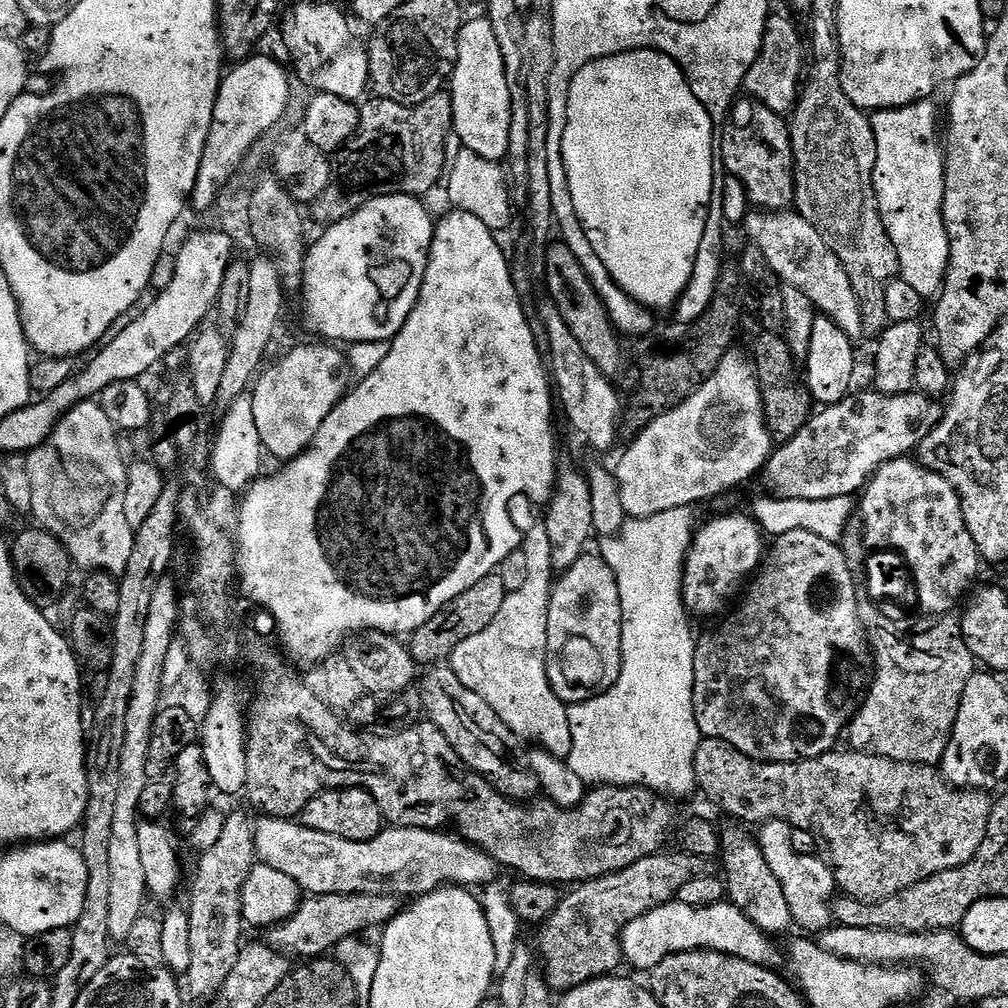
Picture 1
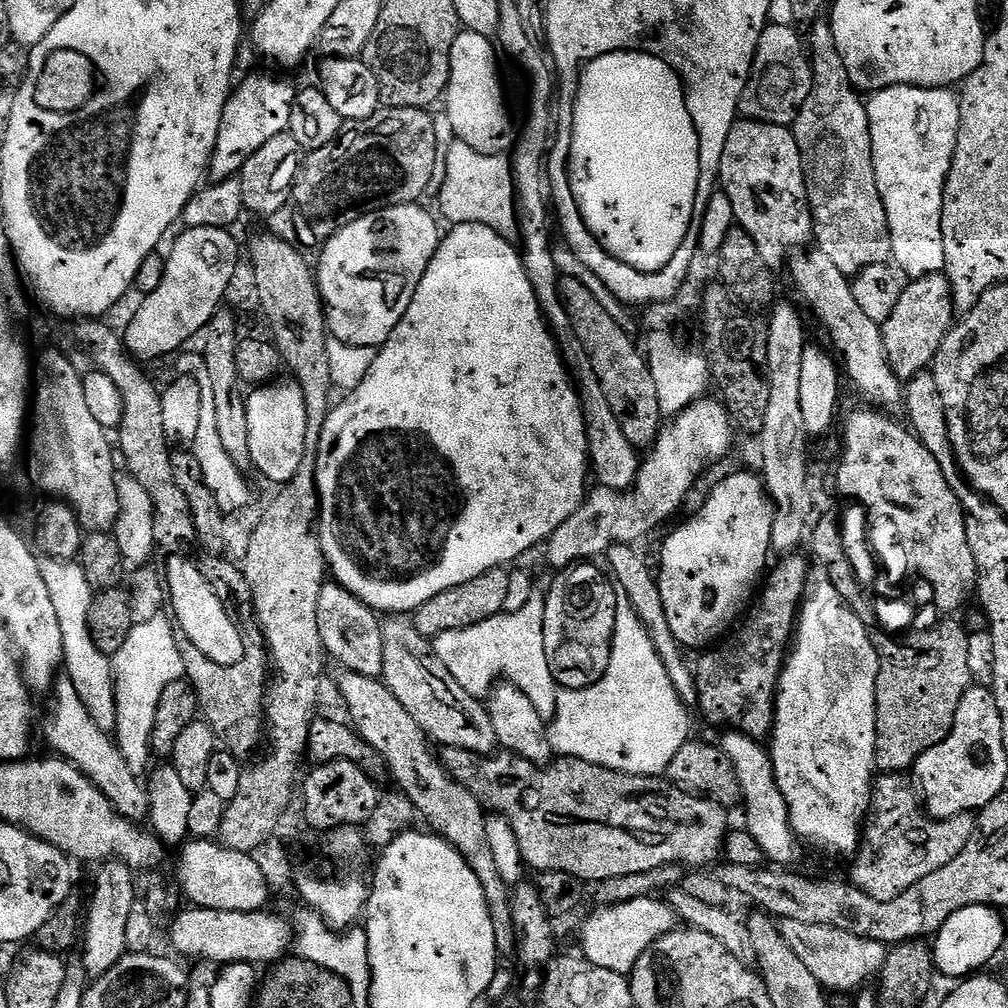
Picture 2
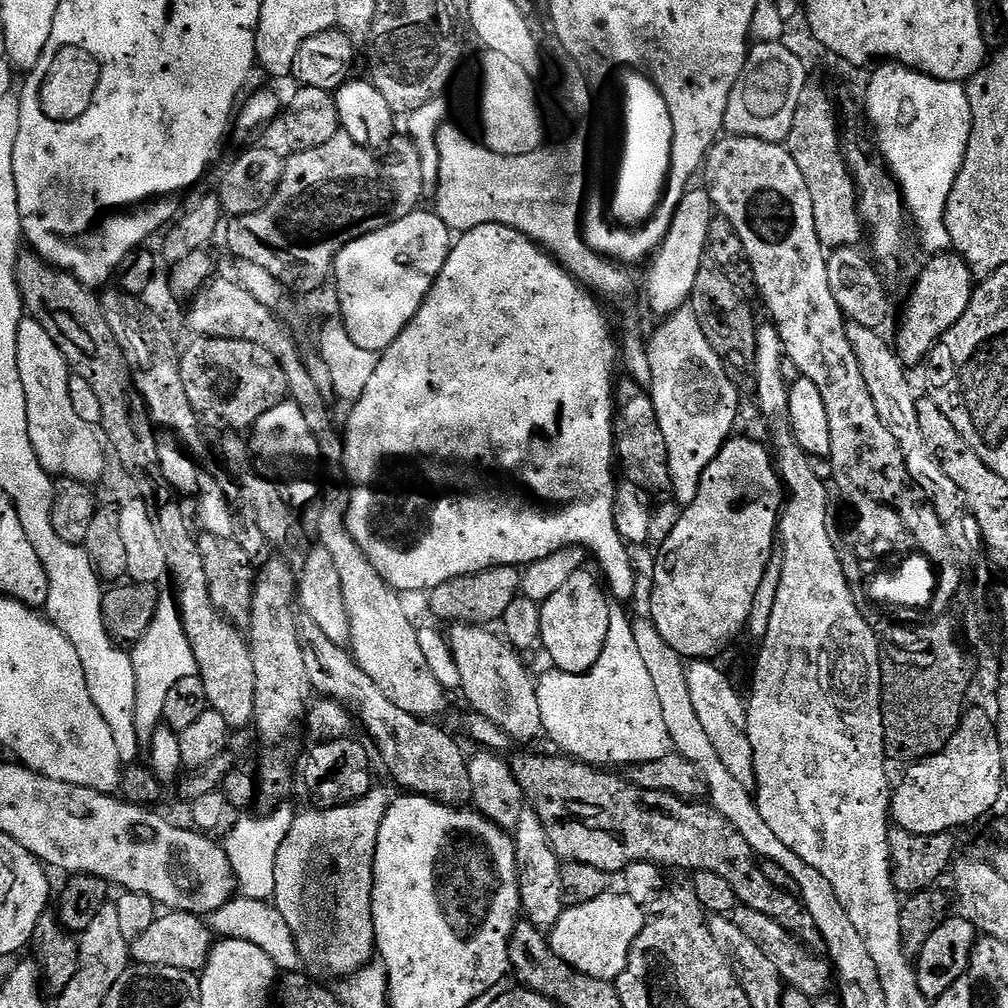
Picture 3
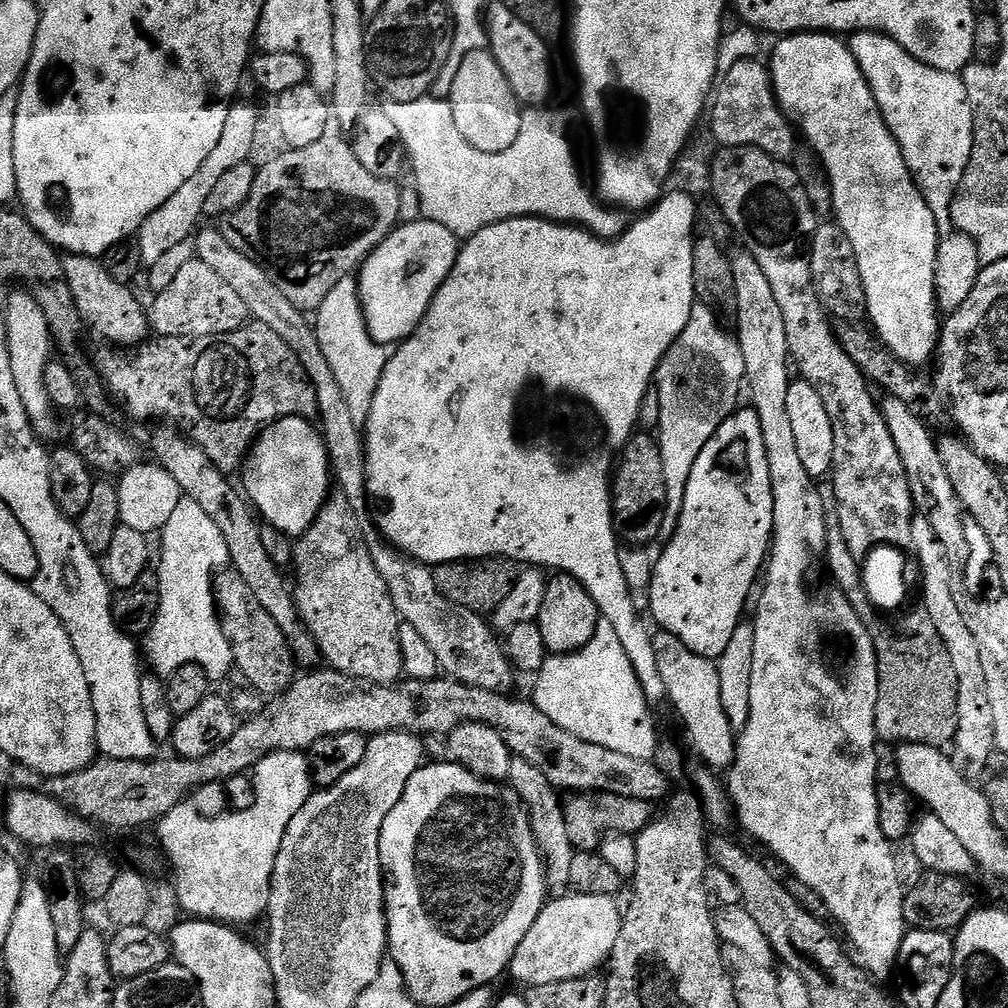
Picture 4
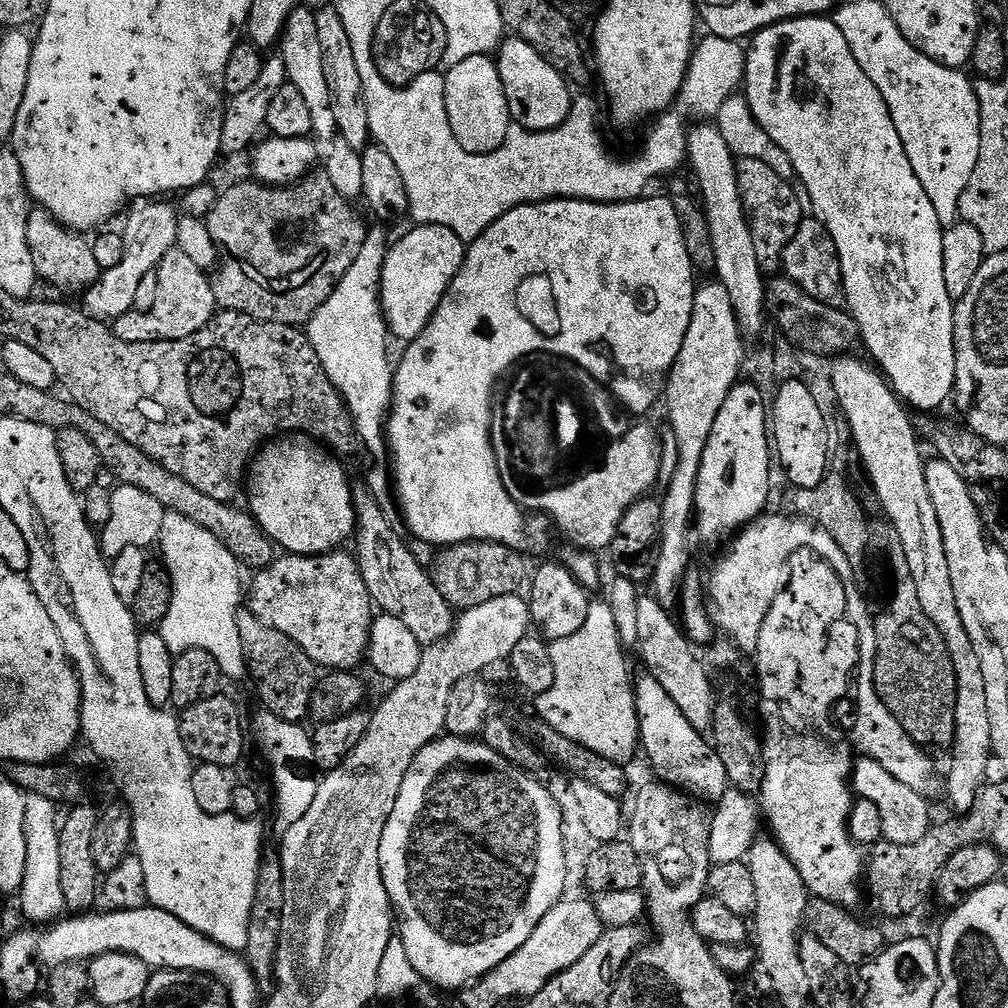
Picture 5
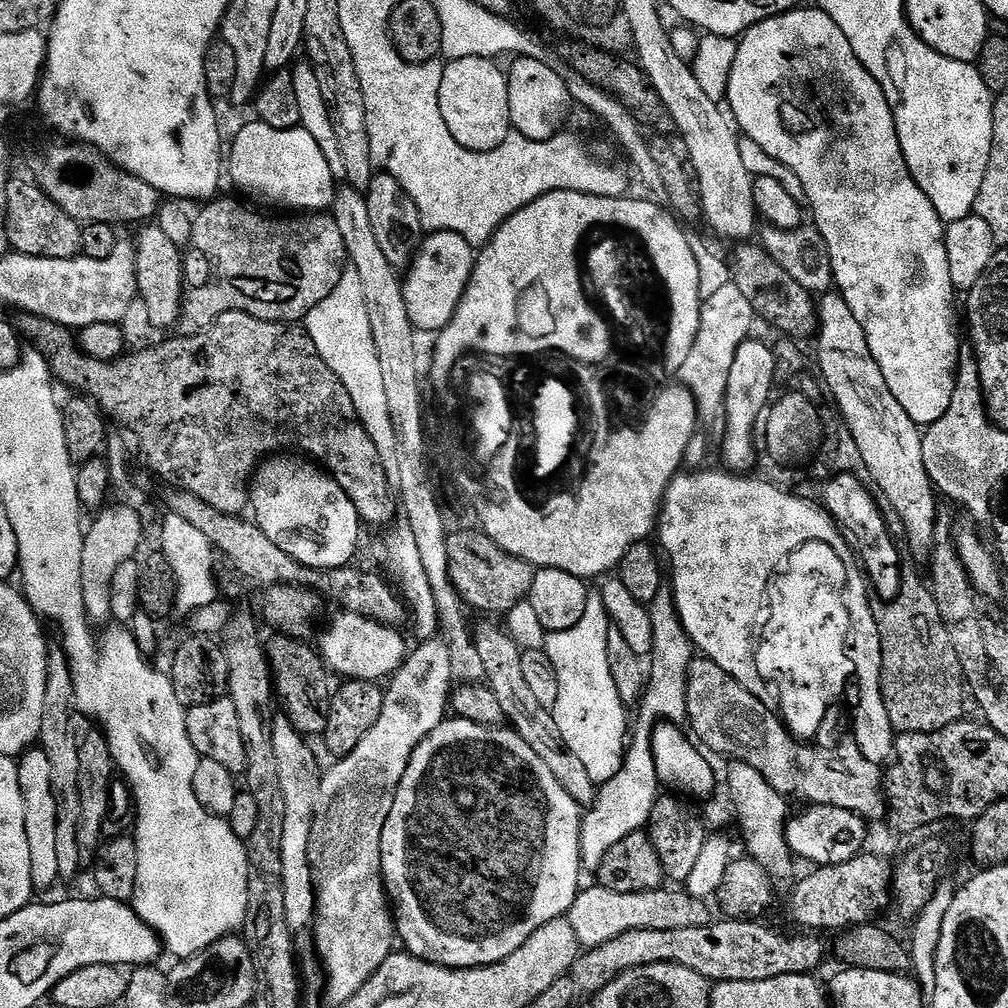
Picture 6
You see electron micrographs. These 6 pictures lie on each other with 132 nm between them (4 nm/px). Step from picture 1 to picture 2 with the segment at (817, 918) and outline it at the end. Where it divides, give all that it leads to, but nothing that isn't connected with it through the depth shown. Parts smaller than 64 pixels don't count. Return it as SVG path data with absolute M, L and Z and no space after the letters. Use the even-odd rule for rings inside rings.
M728 730L725 733L722 751L726 758L730 758L740 783L744 820L748 823L745 824L746 830L754 834L758 846L762 846L764 855L769 861L781 860L784 863L781 865L791 865L788 863L796 856L795 844L798 844L798 840L793 833L792 825L788 823L788 807L776 785L769 749L761 741L752 740L741 732Z

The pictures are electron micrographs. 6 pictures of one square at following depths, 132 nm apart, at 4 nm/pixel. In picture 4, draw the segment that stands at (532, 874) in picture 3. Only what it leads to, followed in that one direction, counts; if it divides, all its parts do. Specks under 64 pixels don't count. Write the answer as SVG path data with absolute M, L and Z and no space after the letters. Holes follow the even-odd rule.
M519 758L513 759L506 780L510 787L520 795L520 801L528 812L536 835L536 845L544 860L544 878L548 882L549 893L556 898L569 895L572 888L570 866L573 865L576 852L570 842L561 793L550 782L550 778L546 778L546 774L538 770L538 766L532 766L530 762Z

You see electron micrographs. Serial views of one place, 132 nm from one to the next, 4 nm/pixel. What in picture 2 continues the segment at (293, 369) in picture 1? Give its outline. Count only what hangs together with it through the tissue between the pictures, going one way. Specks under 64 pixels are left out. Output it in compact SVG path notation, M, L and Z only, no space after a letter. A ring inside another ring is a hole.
M269 382L247 393L246 422L250 426L250 458L252 468L260 471L265 481L285 485L294 474L306 452L306 398L299 384Z

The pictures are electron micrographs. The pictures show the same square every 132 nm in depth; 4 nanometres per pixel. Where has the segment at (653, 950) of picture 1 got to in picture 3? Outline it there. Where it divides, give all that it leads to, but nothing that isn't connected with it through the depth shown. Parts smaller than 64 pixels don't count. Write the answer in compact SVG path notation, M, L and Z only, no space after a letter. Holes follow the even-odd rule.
M610 890L606 895L594 898L594 902L582 902L581 905L565 907L562 918L558 918L558 922L550 930L550 943L574 972L581 972L590 978L614 982L622 974L622 970L626 970L632 943L642 930L645 915L645 909L638 902L634 902L634 898Z

